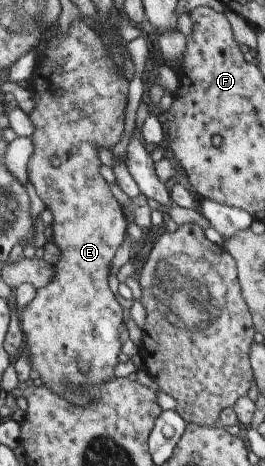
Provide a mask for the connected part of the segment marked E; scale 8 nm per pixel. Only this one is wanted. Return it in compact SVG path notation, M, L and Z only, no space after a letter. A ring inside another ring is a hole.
M76 18L69 31L65 35L57 34L53 37L46 45L41 45L38 53L43 52L43 56L36 59L36 67L34 68L34 75L32 76L32 89L33 100L35 100L35 109L31 111L29 119L35 128L33 135L30 136L33 142L33 155L29 157L29 163L27 163L27 175L29 176L29 182L33 184L35 191L41 201L49 209L49 212L53 215L52 226L53 226L53 241L59 251L61 257L59 261L54 265L54 276L50 280L48 285L36 289L36 295L33 300L20 311L20 322L19 328L23 332L22 349L28 353L28 361L32 363L32 369L39 373L39 378L43 382L43 386L52 391L53 394L64 395L69 402L72 402L73 406L85 406L90 401L90 395L84 386L97 386L105 384L107 381L115 378L115 367L119 362L119 354L122 353L122 341L120 339L120 328L124 319L124 310L119 301L115 299L115 295L109 289L109 276L111 274L110 267L117 252L119 246L125 239L125 231L127 229L128 221L119 201L115 199L109 185L105 182L105 179L101 176L100 170L102 163L99 160L99 149L106 148L111 150L114 146L119 144L124 131L125 124L125 109L128 105L127 96L129 95L130 81L126 79L124 73L118 68L112 54L106 43L101 39L100 35L95 32L91 27L87 26L86 23L79 18ZM81 353L89 353L91 355L90 361L92 362L90 371L87 374L81 374L77 368L78 358Z

